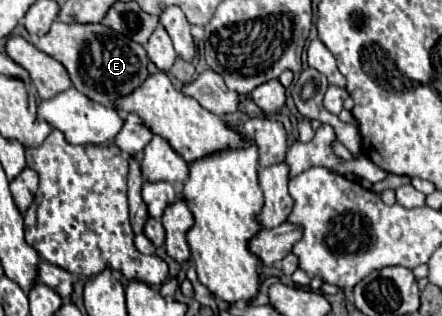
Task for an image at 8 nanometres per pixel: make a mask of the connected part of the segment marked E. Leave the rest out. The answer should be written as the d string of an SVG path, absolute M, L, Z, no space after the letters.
M55 21L51 31L35 43L35 47L49 57L57 59L69 73L73 87L87 95L91 101L105 107L115 107L117 99L133 93L145 79L147 71L147 51L133 39L113 31L103 23L61 23Z

